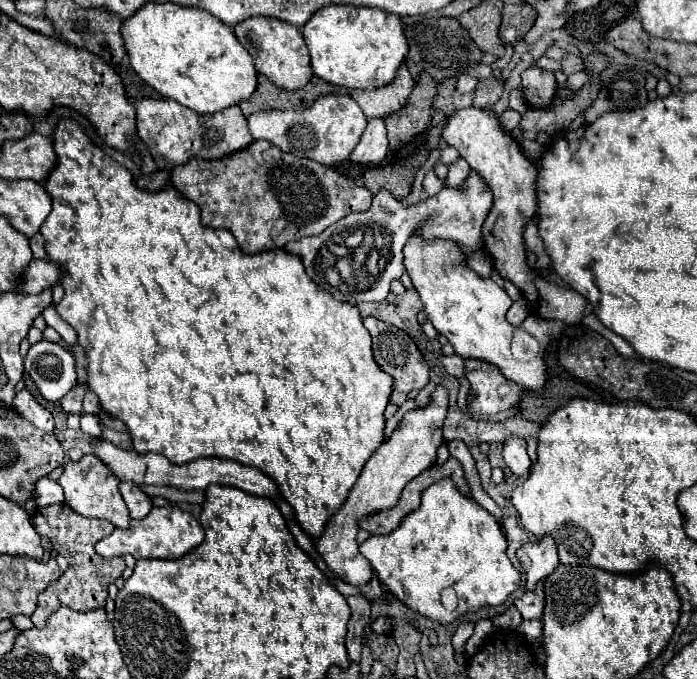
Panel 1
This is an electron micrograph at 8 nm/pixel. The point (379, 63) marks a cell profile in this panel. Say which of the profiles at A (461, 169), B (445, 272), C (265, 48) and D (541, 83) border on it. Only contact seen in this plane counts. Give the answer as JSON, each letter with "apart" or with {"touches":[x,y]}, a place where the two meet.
{"A":"apart","B":"apart","C":{"touches":[307,50]},"D":"apart"}

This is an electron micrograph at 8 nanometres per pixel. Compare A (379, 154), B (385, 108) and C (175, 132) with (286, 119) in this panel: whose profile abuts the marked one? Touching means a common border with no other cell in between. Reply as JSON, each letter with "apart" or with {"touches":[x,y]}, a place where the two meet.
{"A":{"touches":[359,139]},"B":{"touches":[358,105]},"C":{"touches":[248,129]}}

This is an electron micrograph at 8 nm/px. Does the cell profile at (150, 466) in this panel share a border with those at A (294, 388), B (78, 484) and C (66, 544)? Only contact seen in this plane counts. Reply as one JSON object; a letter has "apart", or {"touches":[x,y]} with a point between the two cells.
{"A":{"touches":[217,457]},"B":{"touches":[107,465]},"C":"apart"}

